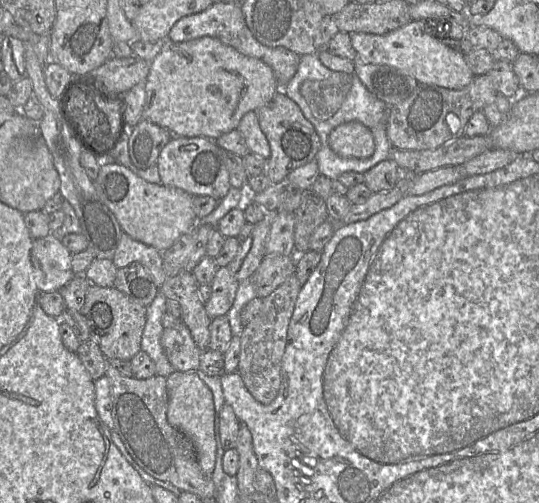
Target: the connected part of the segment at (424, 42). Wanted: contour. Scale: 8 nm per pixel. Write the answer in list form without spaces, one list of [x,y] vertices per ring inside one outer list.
[[[411,20],[409,23],[385,34],[349,33],[351,44],[358,57],[367,63],[388,65],[407,71],[419,84],[447,89],[461,89],[471,83],[472,73],[465,56],[444,44],[431,32],[430,24]]]

